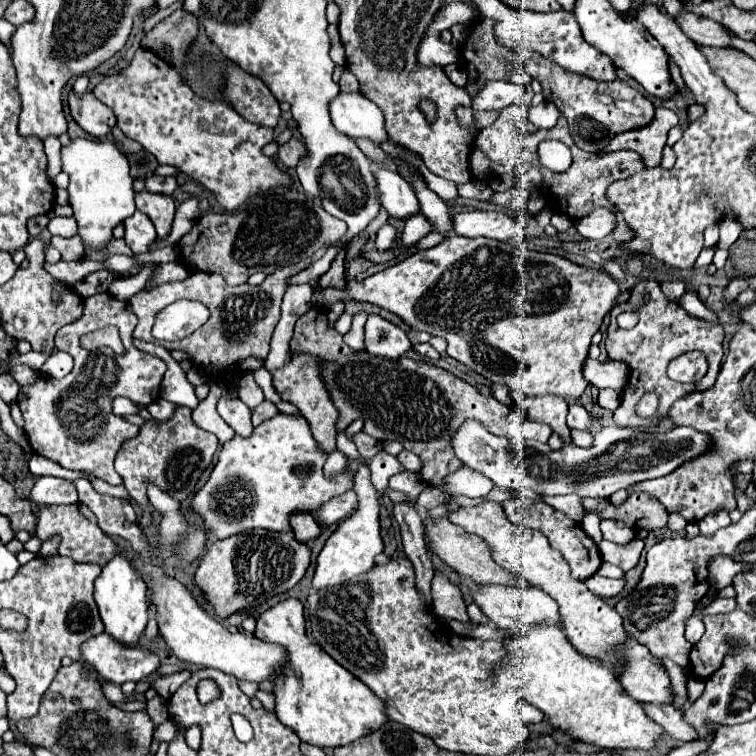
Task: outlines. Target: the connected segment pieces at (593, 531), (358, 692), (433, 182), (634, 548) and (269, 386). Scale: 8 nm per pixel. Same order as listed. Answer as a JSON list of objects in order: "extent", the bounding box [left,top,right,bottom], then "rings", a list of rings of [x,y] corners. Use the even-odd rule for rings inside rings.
[{"extent":[581,513,603,543],"rings":[[[589,513],[585,519],[583,519],[583,523],[581,523],[581,527],[585,529],[585,533],[589,535],[589,539],[593,539],[593,543],[601,543],[603,541],[603,535],[601,535],[601,529],[599,529],[599,523],[597,523],[597,515],[593,513]]]},{"extent":[255,597,387,747],"rings":[[[289,597],[267,609],[257,621],[255,637],[265,643],[277,643],[287,651],[285,667],[277,671],[277,681],[271,679],[277,697],[275,711],[279,721],[301,741],[317,747],[349,745],[387,721],[383,701],[307,637],[303,603],[299,599]]]},{"extent":[423,169,457,201],"rings":[[[429,169],[423,173],[423,177],[427,179],[429,183],[429,189],[435,191],[443,201],[449,201],[449,199],[455,199],[457,197],[457,185],[453,181],[447,181],[443,177],[437,177],[435,173],[431,173]]]},{"extent":[599,541,643,571],"rings":[[[603,541],[599,545],[599,551],[601,551],[603,561],[609,561],[609,563],[621,567],[623,571],[629,571],[639,561],[639,555],[643,551],[643,541],[631,541],[629,545],[617,545],[611,541]]]},{"extent":[253,367,281,405],"rings":[[[263,367],[263,369],[255,371],[253,375],[255,375],[255,383],[257,383],[257,385],[259,385],[259,389],[263,391],[265,399],[277,405],[277,403],[281,401],[281,397],[279,397],[279,395],[275,393],[275,389],[273,389],[273,383],[271,383],[271,375],[269,375],[269,371]]]}]

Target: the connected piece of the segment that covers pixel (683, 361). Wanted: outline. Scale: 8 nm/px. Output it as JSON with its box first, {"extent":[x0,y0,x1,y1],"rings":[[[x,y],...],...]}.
{"extent":[667,351,707,383],"rings":[[[689,351],[685,355],[679,355],[679,359],[673,359],[667,367],[667,375],[671,379],[679,379],[681,383],[691,383],[703,379],[707,373],[707,359],[701,351]]]}

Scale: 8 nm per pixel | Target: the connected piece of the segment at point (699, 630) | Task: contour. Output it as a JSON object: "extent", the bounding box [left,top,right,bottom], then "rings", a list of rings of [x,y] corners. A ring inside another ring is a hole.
{"extent":[685,617,705,643],"rings":[[[691,617],[685,625],[685,637],[689,639],[689,643],[697,643],[701,639],[701,635],[705,633],[705,627],[703,627],[703,621],[701,617]]]}

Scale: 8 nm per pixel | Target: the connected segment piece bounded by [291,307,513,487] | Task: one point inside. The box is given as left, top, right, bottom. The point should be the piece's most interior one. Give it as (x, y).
(420, 405)

